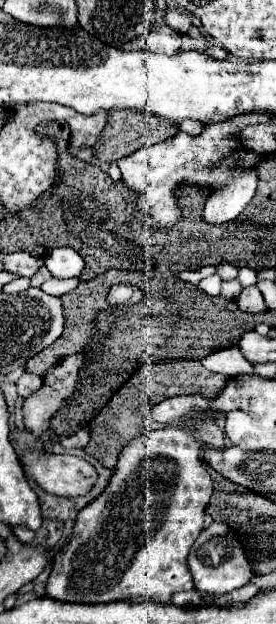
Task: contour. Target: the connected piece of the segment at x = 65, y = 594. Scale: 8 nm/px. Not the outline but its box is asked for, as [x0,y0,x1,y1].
[46,417,225,603]

